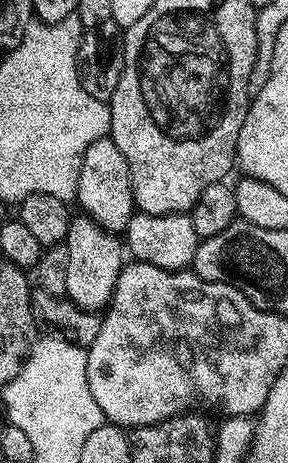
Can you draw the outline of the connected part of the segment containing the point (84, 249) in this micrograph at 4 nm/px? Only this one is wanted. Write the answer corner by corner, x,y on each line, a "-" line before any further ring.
72,216
65,242
69,251
66,300
88,311
103,311
110,305
111,296
117,287
117,275
121,275
125,264
125,249
116,234
106,233
91,217
86,216
83,221
79,217

